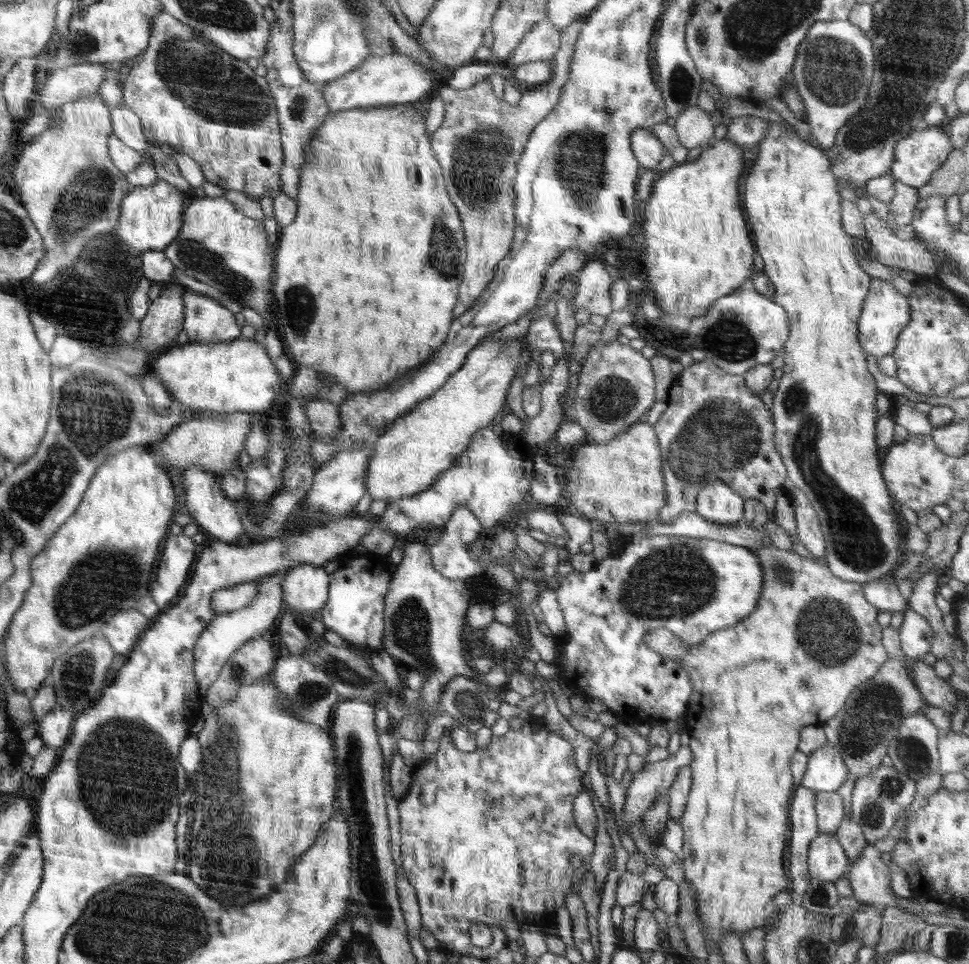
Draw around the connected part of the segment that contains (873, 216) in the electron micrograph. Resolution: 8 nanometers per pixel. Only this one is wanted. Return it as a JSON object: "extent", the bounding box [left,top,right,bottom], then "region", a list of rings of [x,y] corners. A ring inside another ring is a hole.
{"extent":[861,210,936,277],"region":[[[873,210],[871,213],[861,216],[861,220],[865,226],[865,234],[870,239],[870,243],[872,243],[875,257],[880,256],[880,262],[889,267],[901,267],[902,270],[910,270],[916,274],[936,277],[936,257],[924,246],[922,236],[916,234],[912,242],[902,241],[893,233],[893,230],[887,226],[887,223],[878,218],[877,213],[878,211]]]}

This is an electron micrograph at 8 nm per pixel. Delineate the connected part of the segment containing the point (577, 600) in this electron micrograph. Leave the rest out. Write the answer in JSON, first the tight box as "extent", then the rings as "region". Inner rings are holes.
{"extent":[554,534,762,725],"region":[[[636,534],[626,540],[623,546],[623,552],[616,558],[606,557],[600,563],[597,563],[589,572],[570,572],[566,576],[560,578],[560,584],[557,589],[554,589],[560,610],[564,616],[566,623],[566,635],[558,640],[558,651],[563,655],[564,661],[560,661],[557,666],[560,668],[560,679],[568,685],[570,690],[573,690],[574,694],[580,694],[582,697],[598,698],[604,702],[604,705],[616,715],[620,721],[626,722],[626,724],[649,724],[658,725],[662,720],[675,720],[685,714],[688,707],[688,701],[692,694],[693,688],[690,677],[681,666],[675,666],[675,662],[669,658],[664,657],[659,652],[656,652],[653,648],[650,648],[644,640],[644,635],[647,632],[652,632],[657,628],[667,628],[672,634],[675,634],[683,644],[687,646],[694,646],[705,641],[707,636],[710,636],[713,632],[734,626],[736,623],[746,618],[756,608],[759,596],[762,590],[762,568],[758,564],[759,558],[755,555],[752,549],[745,546],[736,546],[735,544],[728,544],[716,539],[701,539],[700,537],[687,537],[687,536],[646,536],[642,534]],[[626,612],[630,612],[636,622],[648,622],[649,628],[626,628]]]}

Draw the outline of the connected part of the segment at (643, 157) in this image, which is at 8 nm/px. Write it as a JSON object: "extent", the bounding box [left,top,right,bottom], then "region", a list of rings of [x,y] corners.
{"extent":[630,130,670,170],"region":[[[635,130],[630,135],[630,146],[643,170],[652,169],[657,164],[670,164],[666,148],[651,131]]]}

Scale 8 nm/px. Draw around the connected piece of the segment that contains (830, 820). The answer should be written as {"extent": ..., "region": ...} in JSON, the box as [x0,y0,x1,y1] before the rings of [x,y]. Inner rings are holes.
{"extent":[815,791,844,833],"region":[[[837,791],[815,793],[815,813],[820,833],[832,833],[840,826],[844,818],[844,804]]]}

